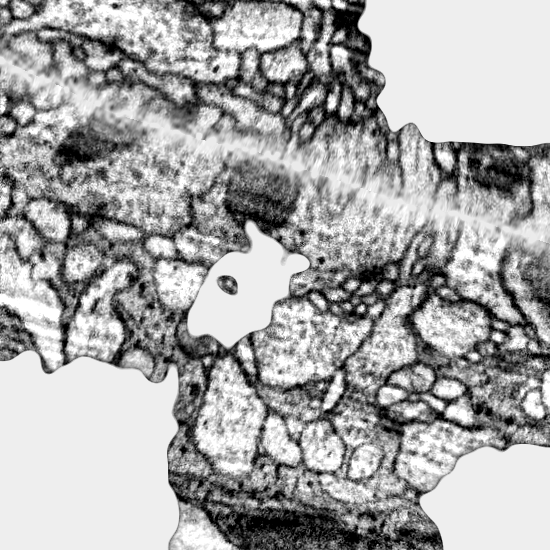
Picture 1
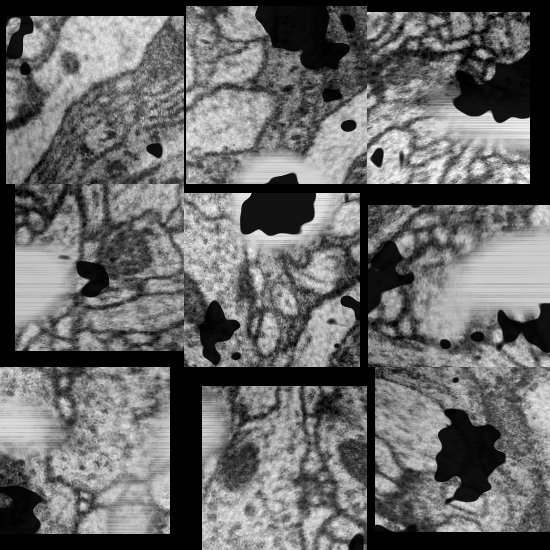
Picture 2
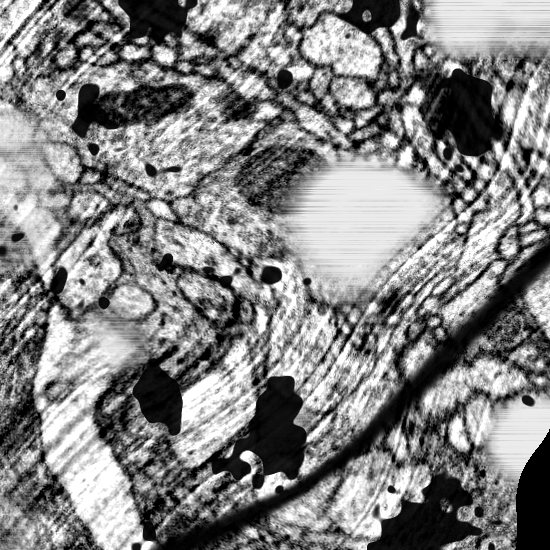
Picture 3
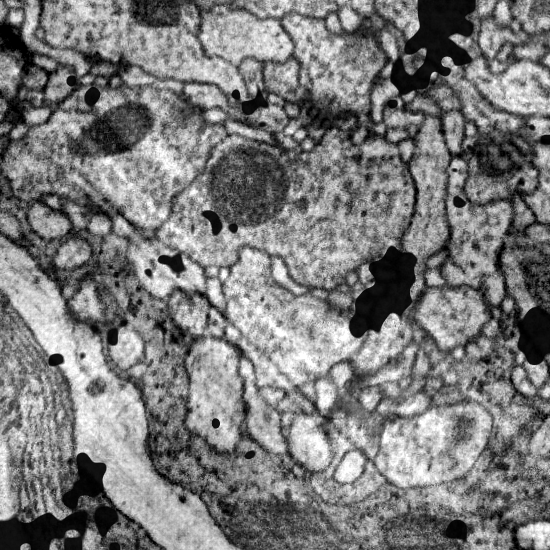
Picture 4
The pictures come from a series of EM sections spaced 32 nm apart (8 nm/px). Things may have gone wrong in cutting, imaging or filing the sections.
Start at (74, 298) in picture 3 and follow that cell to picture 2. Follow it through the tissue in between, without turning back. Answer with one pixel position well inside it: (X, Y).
(326, 268)

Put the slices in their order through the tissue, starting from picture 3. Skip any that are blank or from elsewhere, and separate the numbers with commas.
3, 1, 2, 4

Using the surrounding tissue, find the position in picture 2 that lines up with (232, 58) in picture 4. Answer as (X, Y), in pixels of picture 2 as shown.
(406, 174)

